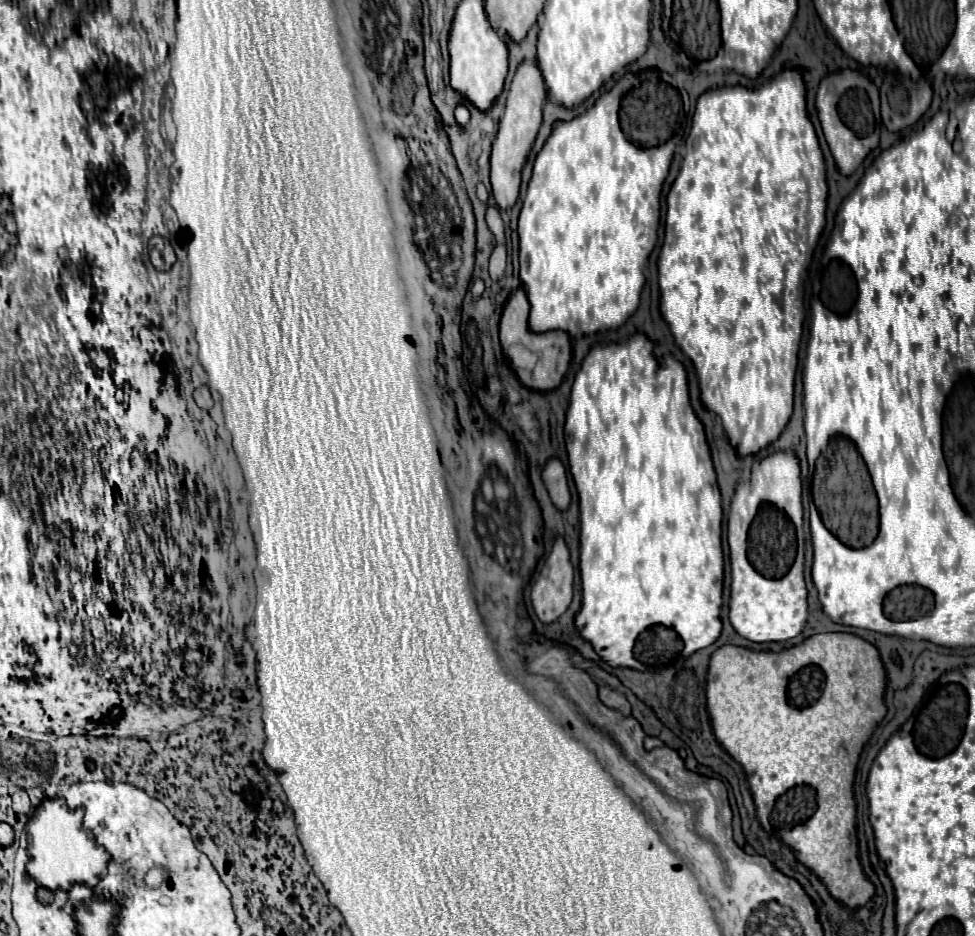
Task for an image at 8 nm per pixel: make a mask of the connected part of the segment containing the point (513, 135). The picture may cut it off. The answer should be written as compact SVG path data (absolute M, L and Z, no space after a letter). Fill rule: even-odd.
M522 61L518 65L518 71L512 79L508 99L506 99L506 111L500 119L500 129L492 145L492 171L490 171L490 183L492 193L496 197L496 203L502 209L508 209L518 199L520 189L520 171L524 165L524 159L530 153L530 147L536 139L536 133L542 125L542 107L546 101L546 85L542 79L542 73L536 65L536 61Z

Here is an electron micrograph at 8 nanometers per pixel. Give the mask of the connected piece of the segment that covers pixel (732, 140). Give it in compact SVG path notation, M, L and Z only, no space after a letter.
M782 69L778 75L766 81L764 87L754 87L754 89L746 89L740 85L716 87L698 97L692 117L690 137L686 141L684 163L666 197L666 205L668 205L666 235L664 235L664 245L662 245L662 253L658 261L658 283L660 283L660 293L662 293L660 307L662 307L666 321L670 323L670 329L674 333L678 347L692 359L698 371L702 403L710 411L720 415L726 437L738 449L740 455L758 453L760 449L776 441L792 415L792 395L794 395L792 387L794 387L794 375L796 375L796 365L798 365L802 319L804 319L803 277L813 249L824 229L826 197L828 197L828 183L826 183L824 155L822 155L814 125L806 111L806 83L802 79L800 69Z

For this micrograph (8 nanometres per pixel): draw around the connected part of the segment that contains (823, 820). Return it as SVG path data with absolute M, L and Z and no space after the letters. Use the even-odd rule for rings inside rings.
M818 633L808 639L804 639L800 645L794 645L790 649L784 649L780 653L772 651L752 651L746 647L736 645L724 645L720 647L708 667L708 683L706 683L706 699L708 699L708 711L712 717L712 727L718 737L718 741L724 745L724 749L744 767L750 791L754 795L758 819L766 833L782 839L786 845L790 845L796 851L796 857L800 863L804 863L808 869L812 869L828 887L830 895L842 901L848 907L862 907L870 901L874 895L874 885L868 881L868 877L862 871L860 859L858 859L858 837L856 837L856 801L854 801L854 777L856 777L856 763L860 757L860 751L864 743L870 739L874 727L884 719L886 705L884 705L884 689L886 689L886 671L884 663L880 659L878 649L864 641L858 635L852 633Z

